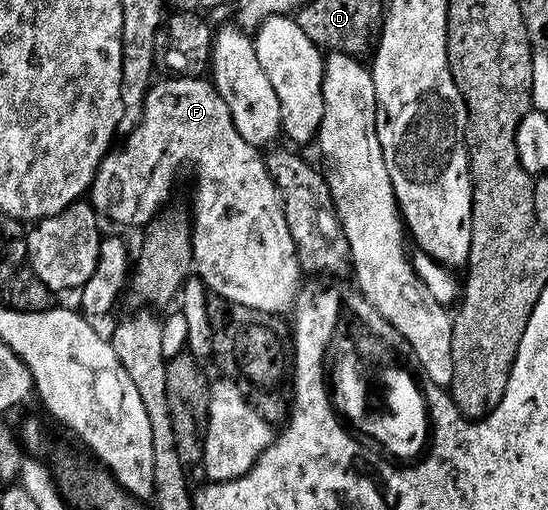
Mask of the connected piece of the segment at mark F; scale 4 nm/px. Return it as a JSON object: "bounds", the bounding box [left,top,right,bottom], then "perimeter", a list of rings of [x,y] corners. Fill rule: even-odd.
{"bounds":[88,75,304,315],"perimeter":[[[178,75],[149,90],[142,122],[123,140],[126,142],[122,146],[119,144],[107,153],[90,186],[88,201],[106,221],[145,227],[171,204],[170,196],[174,193],[178,172],[187,161],[198,176],[198,194],[194,197],[195,209],[192,209],[197,276],[215,298],[243,305],[258,315],[289,314],[304,284],[304,262],[298,256],[298,248],[288,227],[282,194],[268,171],[263,154],[258,154],[261,152],[236,131],[228,103],[224,103],[209,80],[197,81],[196,78],[194,75]]]}

